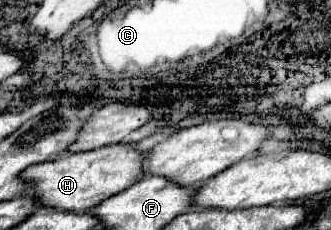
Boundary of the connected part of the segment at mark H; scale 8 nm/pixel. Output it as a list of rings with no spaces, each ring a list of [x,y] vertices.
[[[115,143],[93,151],[67,153],[55,161],[33,165],[23,173],[23,177],[35,183],[33,195],[39,197],[43,205],[83,213],[85,209],[91,209],[103,203],[107,197],[113,197],[115,193],[121,193],[123,189],[129,189],[131,185],[141,181],[145,177],[143,157],[145,153],[135,143]]]

